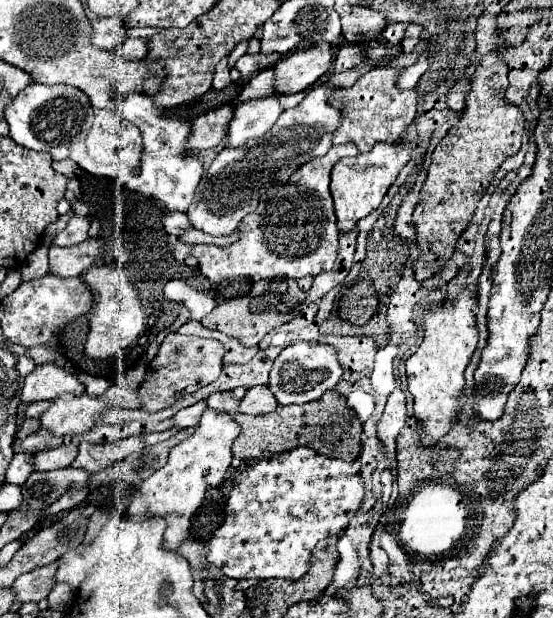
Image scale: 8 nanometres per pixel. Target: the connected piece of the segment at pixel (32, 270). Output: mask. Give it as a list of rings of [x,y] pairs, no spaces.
[[[39,245],[29,256],[23,265],[21,282],[39,278],[49,272],[48,247]]]

